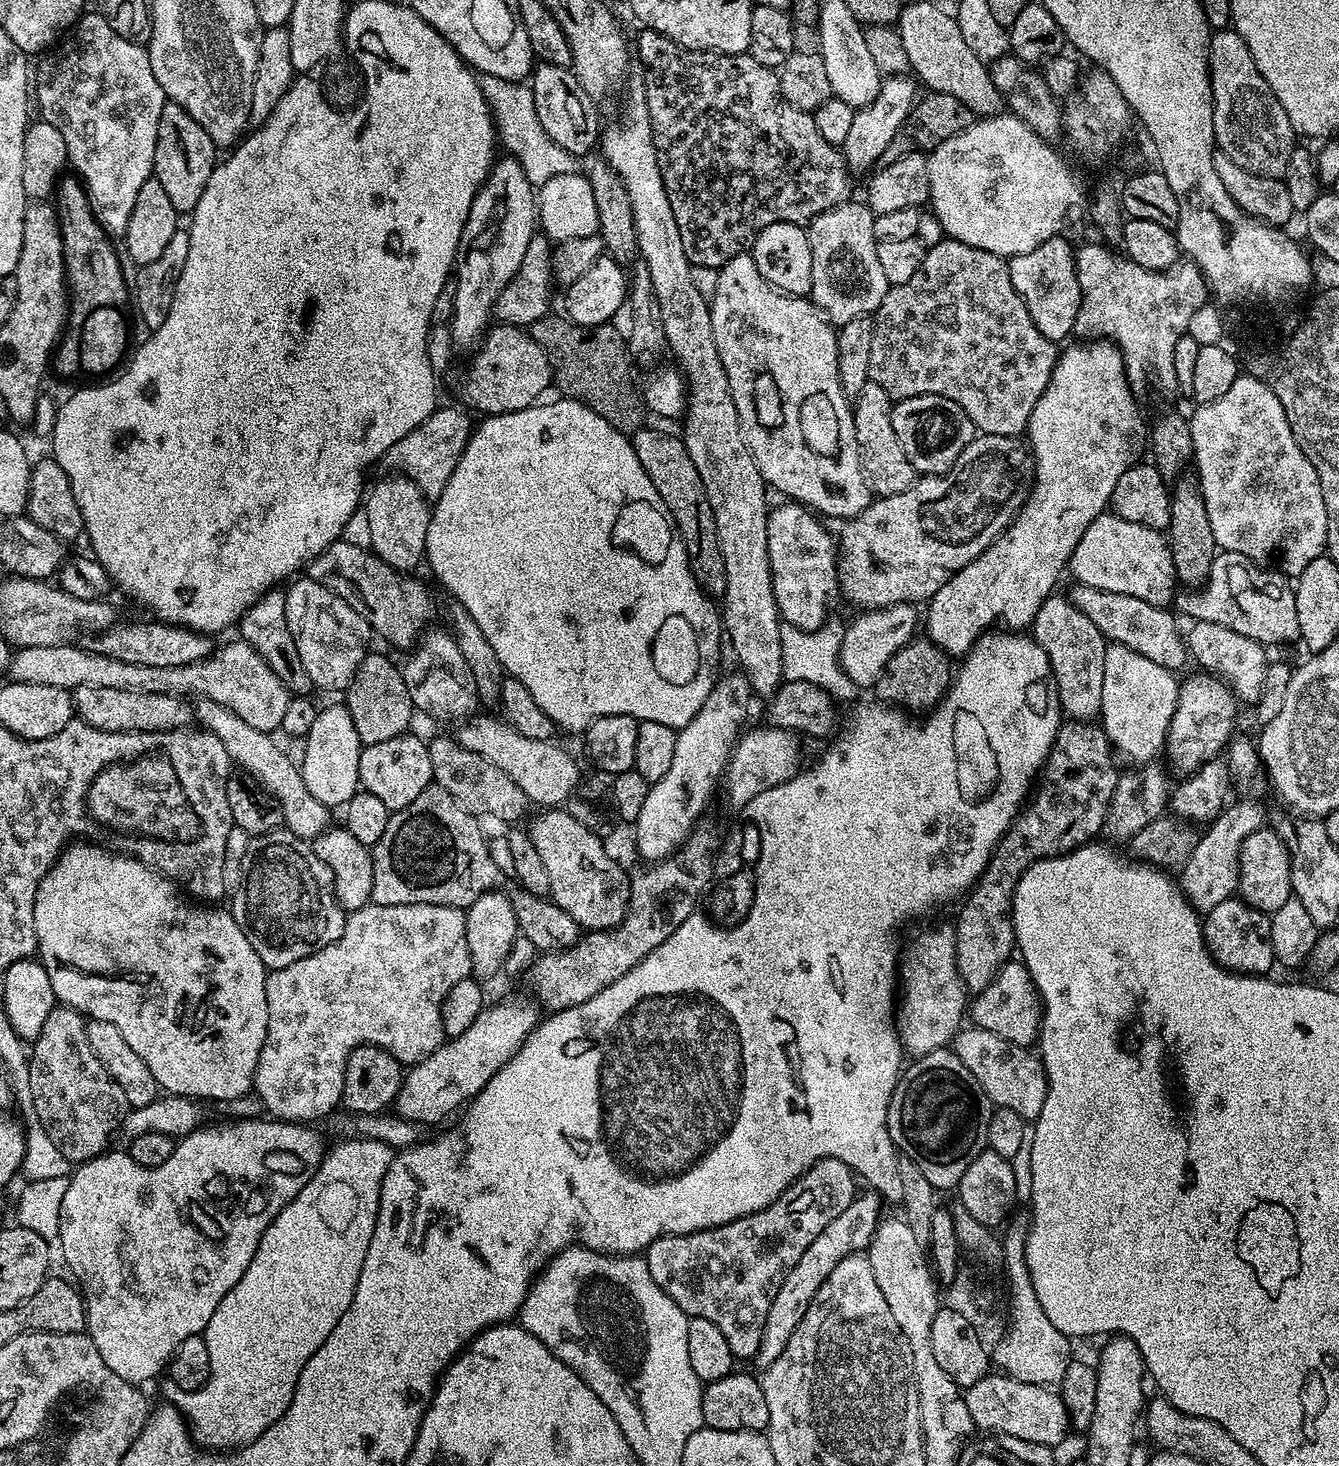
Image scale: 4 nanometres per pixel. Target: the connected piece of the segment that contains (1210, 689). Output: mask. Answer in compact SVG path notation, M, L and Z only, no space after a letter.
M1207 671L1197 673L1197 676L1179 681L1180 697L1174 706L1174 718L1170 718L1170 730L1162 749L1163 755L1168 755L1167 767L1180 778L1191 776L1207 760L1217 759L1227 749L1236 728L1238 701L1235 694L1224 681Z

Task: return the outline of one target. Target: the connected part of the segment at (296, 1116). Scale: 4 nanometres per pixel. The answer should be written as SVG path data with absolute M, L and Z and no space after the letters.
M367 903L364 907L357 910L357 912L347 913L346 919L344 921L344 932L341 936L334 942L330 942L330 946L326 946L322 950L318 950L314 954L310 954L306 958L298 958L298 962L290 962L290 966L285 968L273 968L268 972L268 977L266 978L266 1002L268 1003L268 1029L266 1030L266 1042L262 1046L262 1054L258 1058L258 1066L256 1067L256 1079L254 1081L254 1090L262 1098L264 1103L264 1111L269 1117L286 1120L289 1122L316 1122L316 1120L321 1116L321 1118L327 1118L332 1115L333 1112L337 1111L338 1105L341 1103L344 1094L344 1075L346 1074L346 1062L350 1058L350 1054L356 1048L359 1048L362 1044L372 1043L376 1048L384 1048L389 1052L392 1057L400 1061L401 1065L411 1066L423 1060L425 1056L430 1055L433 1050L441 1047L443 1045L446 1035L443 1030L442 1024L442 1006L443 1000L446 998L447 994L450 992L451 987L454 986L456 982L461 982L461 980L466 979L470 976L472 972L472 963L470 962L470 946L466 942L466 922L464 921L465 913L458 908L451 908L450 906L442 906L441 904L403 904L402 906L382 906L381 904Z

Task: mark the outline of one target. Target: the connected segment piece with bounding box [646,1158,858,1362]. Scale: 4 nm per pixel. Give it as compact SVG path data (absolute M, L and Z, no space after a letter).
M838 1158L819 1160L803 1176L799 1176L774 1203L762 1210L751 1212L748 1216L739 1216L737 1220L731 1220L728 1224L720 1224L716 1228L703 1228L700 1232L691 1232L685 1236L659 1236L646 1249L646 1257L648 1256L646 1266L650 1270L654 1282L658 1282L661 1290L670 1294L670 1298L674 1298L674 1302L678 1302L678 1306L689 1318L697 1316L698 1318L706 1318L706 1322L714 1322L714 1326L718 1326L718 1330L722 1330L722 1334L726 1337L733 1357L737 1361L751 1361L752 1355L756 1353L762 1342L762 1330L766 1326L766 1314L770 1314L770 1302L774 1302L786 1274L790 1274L790 1270L794 1270L794 1266L798 1266L802 1254L806 1254L806 1246L810 1246L810 1242L814 1242L814 1238L818 1238L818 1234L822 1234L822 1230L826 1230L826 1226L830 1226L830 1222L834 1218L838 1218L838 1214L842 1214L842 1210L846 1210L846 1206L850 1206L850 1202L856 1199L858 1195L856 1184L858 1185L857 1177L852 1169L846 1166L846 1162L842 1162Z

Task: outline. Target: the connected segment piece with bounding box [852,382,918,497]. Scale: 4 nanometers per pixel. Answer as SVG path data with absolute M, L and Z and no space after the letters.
M869 383L854 398L852 417L854 417L854 434L860 451L860 467L877 497L902 494L911 484L916 483L918 473L906 458L902 446L898 442L898 434L894 434L892 421L893 399L882 390L882 386Z

